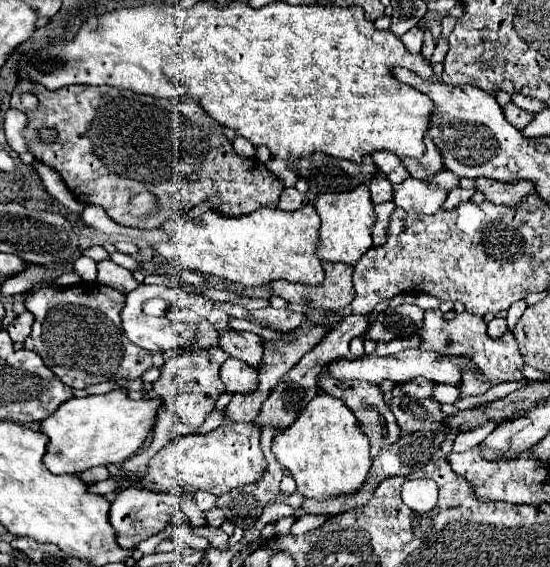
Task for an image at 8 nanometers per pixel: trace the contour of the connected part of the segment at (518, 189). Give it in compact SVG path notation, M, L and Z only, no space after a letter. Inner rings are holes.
M476 178L476 190L484 194L484 198L492 204L512 204L516 206L518 200L534 192L530 182L516 182L516 184L502 184L490 178Z

